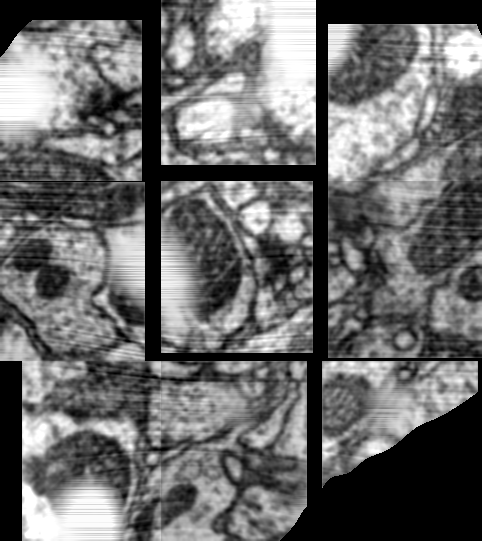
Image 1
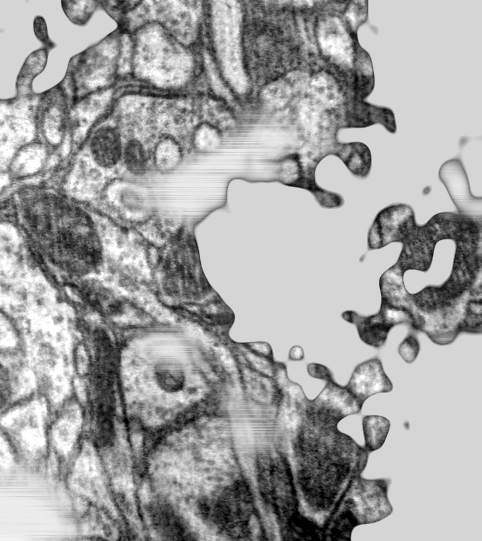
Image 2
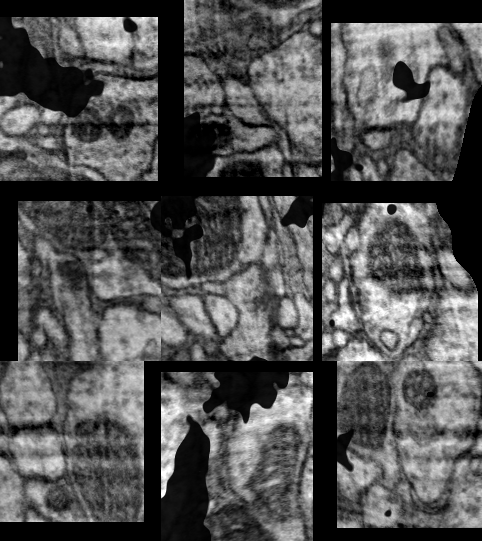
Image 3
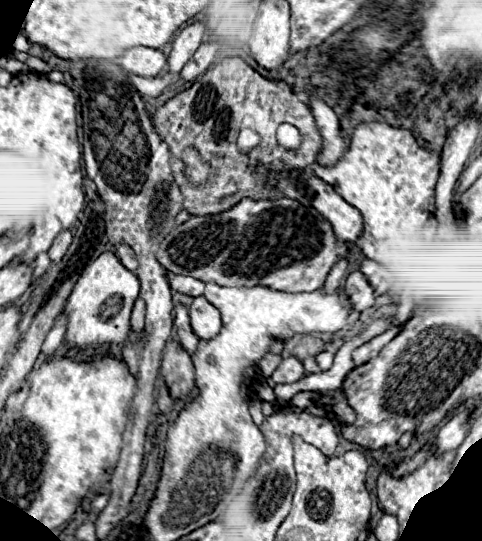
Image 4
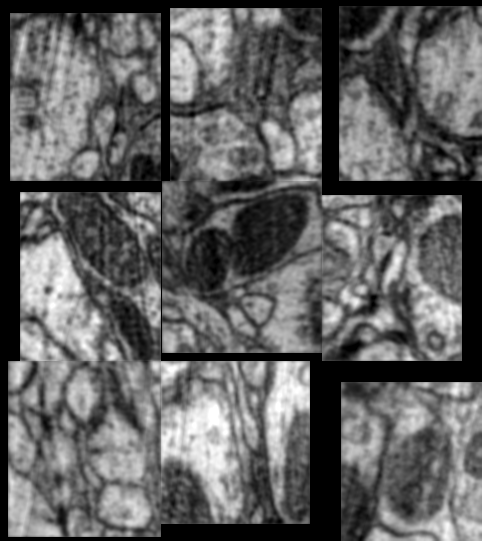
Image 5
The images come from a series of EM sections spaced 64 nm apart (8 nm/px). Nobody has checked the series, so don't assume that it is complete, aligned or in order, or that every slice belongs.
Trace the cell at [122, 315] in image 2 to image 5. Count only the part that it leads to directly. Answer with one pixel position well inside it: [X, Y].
[170, 313]

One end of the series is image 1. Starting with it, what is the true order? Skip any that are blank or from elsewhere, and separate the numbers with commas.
1, 3, 5, 4, 2

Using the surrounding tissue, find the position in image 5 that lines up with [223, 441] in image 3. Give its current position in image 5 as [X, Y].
[262, 449]

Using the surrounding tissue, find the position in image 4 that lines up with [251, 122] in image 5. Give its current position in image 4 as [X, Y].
[310, 112]

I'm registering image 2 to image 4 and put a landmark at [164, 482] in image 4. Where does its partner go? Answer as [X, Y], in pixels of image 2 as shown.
[289, 478]

